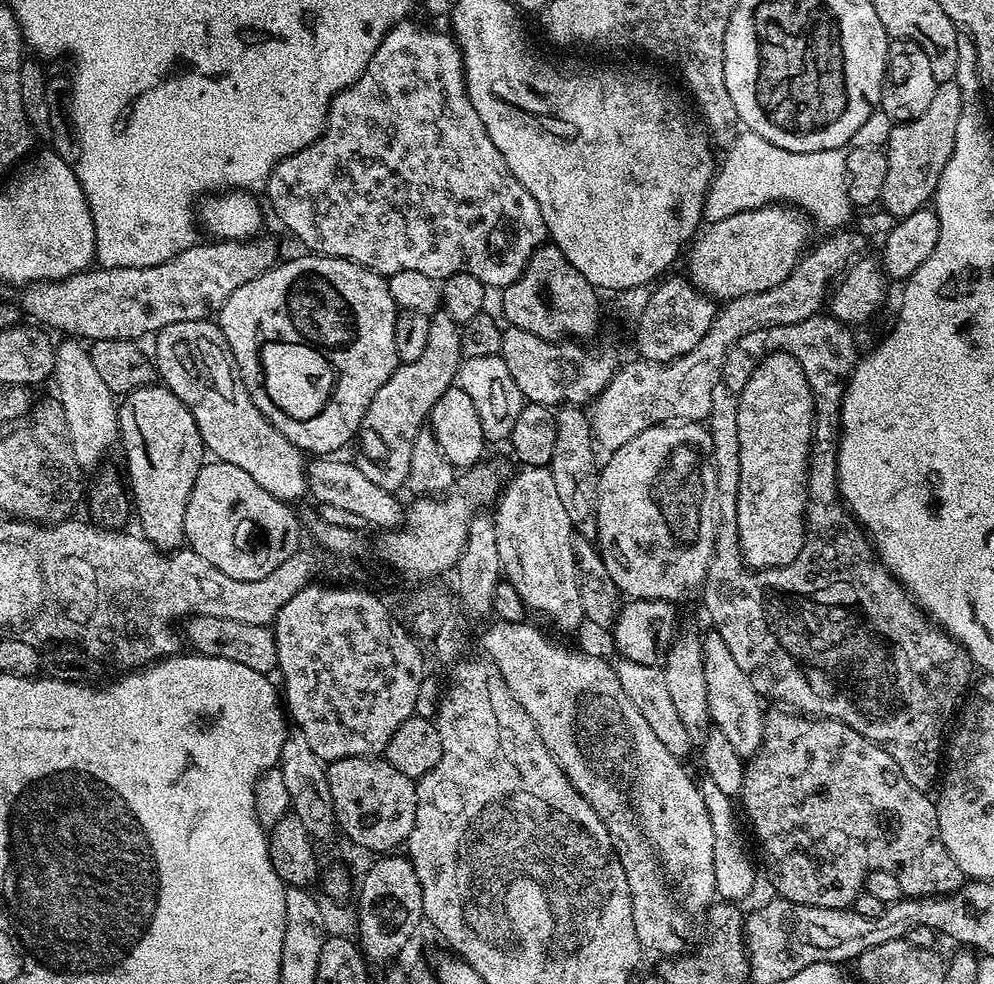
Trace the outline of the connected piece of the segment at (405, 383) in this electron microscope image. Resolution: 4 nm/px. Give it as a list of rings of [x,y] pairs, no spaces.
[[[443,310],[435,312],[428,318],[430,331],[428,332],[425,352],[415,362],[399,363],[396,365],[394,374],[382,382],[378,394],[374,394],[374,402],[366,406],[366,414],[360,423],[360,431],[354,441],[356,456],[354,462],[370,482],[382,486],[382,490],[396,494],[399,488],[403,489],[408,483],[410,474],[410,450],[414,446],[414,434],[418,434],[420,428],[425,427],[426,421],[432,415],[434,402],[446,394],[448,388],[453,387],[456,375],[460,369],[460,361],[465,359],[462,354],[462,338],[460,337],[460,325],[450,318]]]

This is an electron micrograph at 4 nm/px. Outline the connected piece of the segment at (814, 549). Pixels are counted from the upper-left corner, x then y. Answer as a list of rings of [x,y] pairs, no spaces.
[[[748,333],[742,334],[742,338],[738,338],[738,342],[734,342],[734,346],[730,346],[730,350],[720,367],[718,382],[714,382],[714,395],[710,397],[710,414],[706,421],[706,427],[712,439],[712,465],[716,468],[716,501],[718,502],[721,517],[723,517],[720,528],[716,532],[710,566],[702,585],[704,608],[708,611],[709,618],[712,619],[711,627],[720,635],[722,642],[726,642],[730,654],[734,654],[734,662],[738,662],[742,674],[746,674],[746,678],[750,678],[750,686],[754,686],[754,690],[765,701],[777,700],[780,703],[777,705],[783,706],[785,709],[795,710],[797,713],[806,716],[837,720],[846,726],[850,726],[850,730],[858,730],[858,734],[862,734],[862,738],[870,738],[870,742],[874,742],[882,750],[886,750],[886,754],[890,754],[890,758],[894,758],[894,762],[898,762],[898,770],[902,770],[902,774],[906,778],[906,782],[910,782],[910,786],[923,790],[931,789],[931,784],[934,783],[933,785],[935,785],[937,783],[942,772],[942,749],[946,744],[946,729],[957,711],[962,697],[969,691],[970,685],[973,683],[974,675],[972,676],[972,672],[974,673],[974,665],[970,654],[959,642],[949,636],[943,628],[933,623],[925,615],[923,609],[916,605],[915,600],[907,601],[904,598],[904,593],[900,592],[900,588],[897,588],[896,584],[892,583],[888,576],[880,572],[880,564],[868,564],[868,544],[864,544],[864,540],[860,540],[860,532],[856,532],[856,528],[852,528],[854,521],[848,520],[848,509],[844,501],[815,500],[813,502],[806,516],[804,545],[798,554],[798,558],[794,558],[792,564],[783,564],[780,568],[751,570],[744,563],[744,555],[740,552],[740,538],[735,521],[736,499],[740,493],[738,402],[742,390],[746,390],[746,382],[750,382],[750,374],[754,374],[756,367],[760,365],[761,360],[767,355],[768,351],[765,345],[756,348],[756,340],[752,340],[752,336],[748,335]]]

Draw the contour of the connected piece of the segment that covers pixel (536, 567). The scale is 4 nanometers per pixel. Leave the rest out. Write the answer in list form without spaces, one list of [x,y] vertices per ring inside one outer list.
[[[551,467],[519,469],[516,477],[505,483],[494,508],[496,533],[498,534],[498,558],[506,579],[522,594],[525,609],[541,612],[549,616],[564,632],[572,632],[579,624],[585,623],[582,602],[578,598],[578,570],[574,558],[574,531],[569,515],[558,498],[558,489],[554,487]]]

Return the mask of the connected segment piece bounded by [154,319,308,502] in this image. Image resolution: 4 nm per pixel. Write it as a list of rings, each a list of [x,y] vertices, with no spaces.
[[[211,319],[174,322],[174,326],[166,326],[162,331],[155,333],[154,340],[154,363],[159,379],[163,387],[169,388],[194,414],[194,422],[198,426],[205,449],[215,459],[230,462],[230,466],[239,466],[241,470],[246,470],[246,474],[250,474],[250,478],[254,478],[254,482],[258,482],[262,490],[270,490],[274,498],[296,502],[300,495],[305,495],[308,492],[305,453],[301,452],[298,446],[291,444],[260,413],[258,406],[254,406],[246,386],[238,382],[236,363],[219,323]]]

